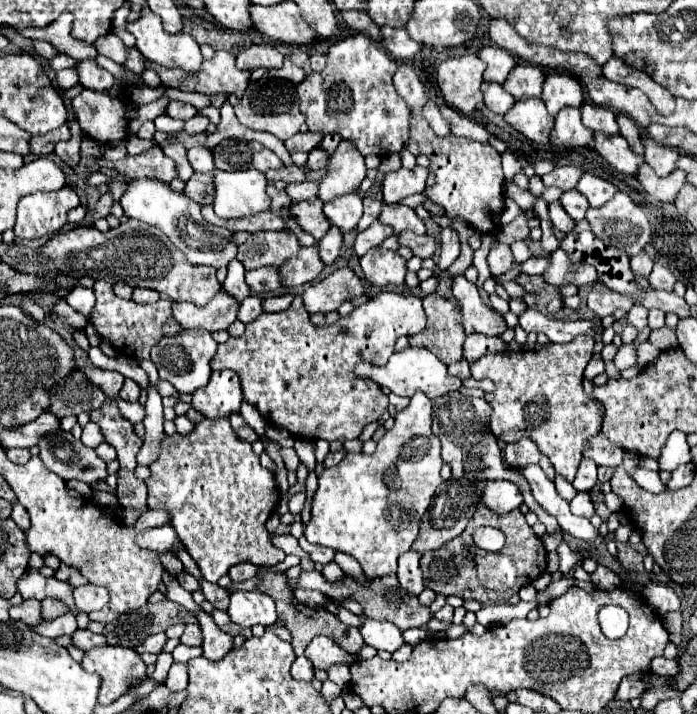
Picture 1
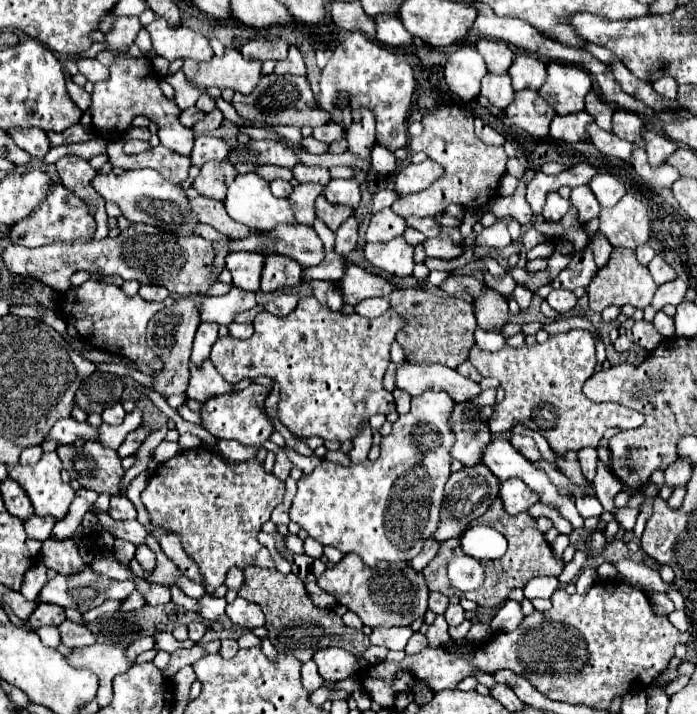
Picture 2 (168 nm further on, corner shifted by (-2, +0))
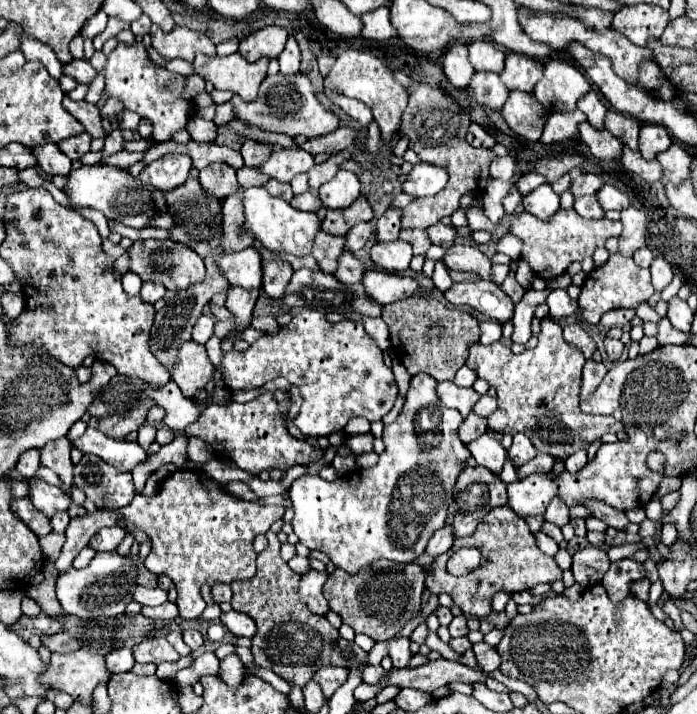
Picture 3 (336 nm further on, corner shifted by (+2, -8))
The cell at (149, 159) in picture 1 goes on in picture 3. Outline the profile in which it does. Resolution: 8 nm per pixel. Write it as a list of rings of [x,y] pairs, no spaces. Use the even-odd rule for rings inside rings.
[[[166,154],[156,162],[148,164],[138,178],[142,180],[142,184],[150,184],[160,192],[168,192],[174,190],[176,186],[182,186],[184,180],[188,180],[190,168],[192,168],[192,160],[188,156]]]

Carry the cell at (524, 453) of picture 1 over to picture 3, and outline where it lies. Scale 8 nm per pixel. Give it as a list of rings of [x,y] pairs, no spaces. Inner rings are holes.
[[[514,434],[514,442],[512,442],[512,446],[508,448],[508,458],[510,458],[510,462],[512,462],[516,468],[520,468],[520,466],[524,466],[526,462],[530,462],[536,454],[538,454],[538,452],[536,452],[536,448],[532,446],[530,438],[526,438],[524,434]]]

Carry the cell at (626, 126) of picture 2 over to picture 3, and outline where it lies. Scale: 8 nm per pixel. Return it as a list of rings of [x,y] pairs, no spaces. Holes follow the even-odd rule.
[[[608,110],[606,114],[606,130],[612,132],[624,146],[638,150],[638,134],[640,134],[640,122],[632,116],[624,116],[620,112]]]

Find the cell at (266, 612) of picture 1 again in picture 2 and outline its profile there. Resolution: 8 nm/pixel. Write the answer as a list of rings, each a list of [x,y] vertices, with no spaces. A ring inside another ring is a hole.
[[[236,598],[232,604],[228,604],[226,614],[234,624],[248,628],[248,630],[256,626],[264,626],[264,612],[260,610],[260,606],[242,598]]]

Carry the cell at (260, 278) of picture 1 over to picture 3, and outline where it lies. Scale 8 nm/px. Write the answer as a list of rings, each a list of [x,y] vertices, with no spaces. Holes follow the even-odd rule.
[[[266,258],[262,260],[262,270],[264,270],[264,282],[262,290],[270,298],[282,298],[286,292],[286,286],[292,278],[292,266],[280,258]]]

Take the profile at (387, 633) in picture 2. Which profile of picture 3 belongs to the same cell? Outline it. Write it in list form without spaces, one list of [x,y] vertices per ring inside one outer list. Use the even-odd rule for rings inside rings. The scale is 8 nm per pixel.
[[[392,638],[386,644],[388,644],[388,656],[392,658],[394,668],[406,668],[408,660],[412,658],[410,638]]]

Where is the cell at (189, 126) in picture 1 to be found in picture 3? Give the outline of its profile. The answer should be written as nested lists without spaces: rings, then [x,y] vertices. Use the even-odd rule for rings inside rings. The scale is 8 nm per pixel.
[[[230,102],[216,106],[216,118],[214,118],[214,124],[216,124],[216,126],[228,124],[232,118],[234,118],[234,112],[232,112],[232,104],[230,104]]]

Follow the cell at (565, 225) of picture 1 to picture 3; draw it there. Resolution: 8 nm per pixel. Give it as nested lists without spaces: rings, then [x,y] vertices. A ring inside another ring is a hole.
[[[542,184],[532,190],[524,200],[522,206],[526,212],[534,214],[540,220],[550,220],[560,210],[560,196],[552,190],[550,184]]]

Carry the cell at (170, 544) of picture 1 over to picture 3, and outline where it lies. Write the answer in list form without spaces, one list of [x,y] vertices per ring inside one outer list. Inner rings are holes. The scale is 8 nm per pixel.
[[[118,526],[102,528],[100,532],[96,532],[96,536],[90,540],[88,546],[92,546],[98,552],[114,552],[116,546],[124,540],[124,536],[126,536],[126,532]]]

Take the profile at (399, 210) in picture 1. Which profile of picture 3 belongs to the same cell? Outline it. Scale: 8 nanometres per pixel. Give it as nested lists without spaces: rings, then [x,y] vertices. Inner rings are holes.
[[[442,222],[426,228],[426,232],[428,232],[430,242],[432,242],[432,244],[438,244],[438,246],[442,246],[442,248],[452,246],[454,240],[456,240],[456,230],[454,230],[454,226],[444,226]]]

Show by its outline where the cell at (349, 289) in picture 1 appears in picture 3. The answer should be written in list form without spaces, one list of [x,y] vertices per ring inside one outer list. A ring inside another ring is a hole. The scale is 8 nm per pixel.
[[[368,270],[368,272],[364,272],[362,286],[364,286],[368,298],[372,298],[380,306],[386,306],[394,300],[402,300],[402,298],[412,296],[418,288],[418,282],[410,276]]]

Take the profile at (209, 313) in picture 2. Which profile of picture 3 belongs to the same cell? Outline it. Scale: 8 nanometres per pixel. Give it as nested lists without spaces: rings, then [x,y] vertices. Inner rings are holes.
[[[232,286],[228,290],[228,298],[226,298],[226,308],[236,316],[238,320],[238,330],[244,330],[252,318],[252,310],[258,298],[258,290],[242,290],[238,286]]]

